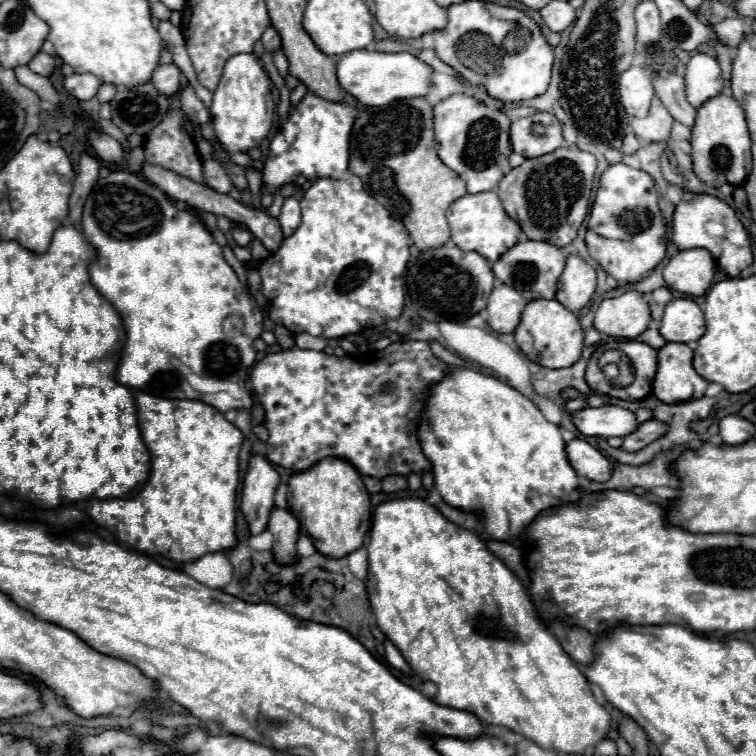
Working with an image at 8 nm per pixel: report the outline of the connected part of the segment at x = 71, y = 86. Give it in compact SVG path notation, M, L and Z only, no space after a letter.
M71 74L65 78L65 90L77 100L91 100L99 90L99 78L93 74Z

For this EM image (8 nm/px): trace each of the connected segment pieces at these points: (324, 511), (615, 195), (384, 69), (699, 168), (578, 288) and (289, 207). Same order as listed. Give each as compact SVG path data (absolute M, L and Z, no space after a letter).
M325 458L313 468L293 474L287 486L289 510L299 520L301 532L313 540L317 552L329 558L343 558L363 546L369 530L371 500L361 474L347 460Z
M623 162L611 164L599 180L599 188L595 194L595 202L587 220L587 248L593 260L599 262L599 266L613 276L619 282L639 282L643 276L647 276L663 258L665 258L665 224L661 220L659 212L659 198L657 198L657 188L653 178L637 168L631 168Z
M351 50L337 62L337 80L361 106L387 106L391 100L425 96L429 88L431 68L409 52L383 54L375 50Z
M719 94L707 100L697 110L697 120L691 132L693 172L699 180L713 188L719 188L723 184L741 186L747 180L751 168L751 140L745 124L745 114L733 96Z
M569 256L565 270L559 278L559 286L557 286L557 300L577 312L581 310L593 296L595 292L595 270L579 256Z
M293 196L287 198L285 204L283 204L279 224L281 224L285 236L291 236L299 228L299 224L301 224L301 208L299 208L299 202Z

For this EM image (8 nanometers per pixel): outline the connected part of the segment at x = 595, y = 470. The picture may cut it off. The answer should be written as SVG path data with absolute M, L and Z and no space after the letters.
M573 438L567 442L567 456L571 466L579 476L585 476L593 482L605 482L609 480L609 472L613 472L611 462L595 450L589 442Z

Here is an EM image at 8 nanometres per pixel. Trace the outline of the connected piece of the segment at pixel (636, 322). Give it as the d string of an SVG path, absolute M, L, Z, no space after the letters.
M625 292L619 298L603 300L595 312L595 330L613 338L637 338L651 322L647 298L639 292Z

